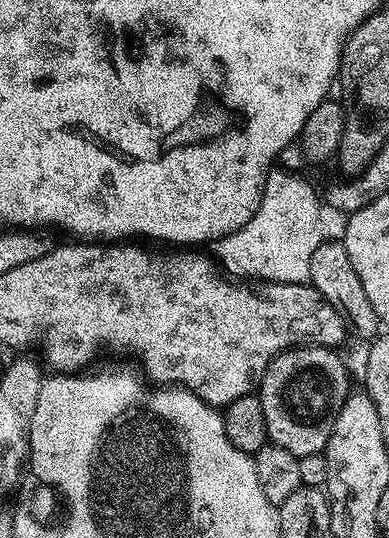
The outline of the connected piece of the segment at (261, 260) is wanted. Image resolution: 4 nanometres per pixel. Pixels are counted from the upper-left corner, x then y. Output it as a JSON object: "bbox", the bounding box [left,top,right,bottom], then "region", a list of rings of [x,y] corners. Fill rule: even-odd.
{"bbox":[217,167,324,285],"region":[[[281,167],[271,168],[262,183],[262,202],[260,207],[256,207],[256,215],[252,215],[252,219],[248,219],[244,227],[217,242],[218,257],[222,260],[223,267],[231,273],[231,278],[297,285],[309,282],[312,255],[324,239],[324,205],[302,175],[301,172]]]}

